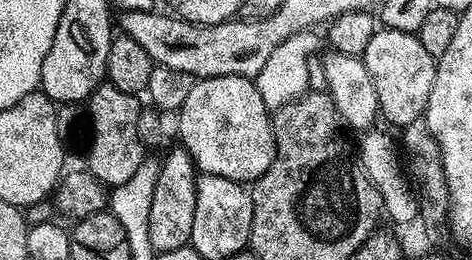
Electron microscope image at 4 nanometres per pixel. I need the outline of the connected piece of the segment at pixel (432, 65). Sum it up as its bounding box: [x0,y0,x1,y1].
[362,29,437,128]

